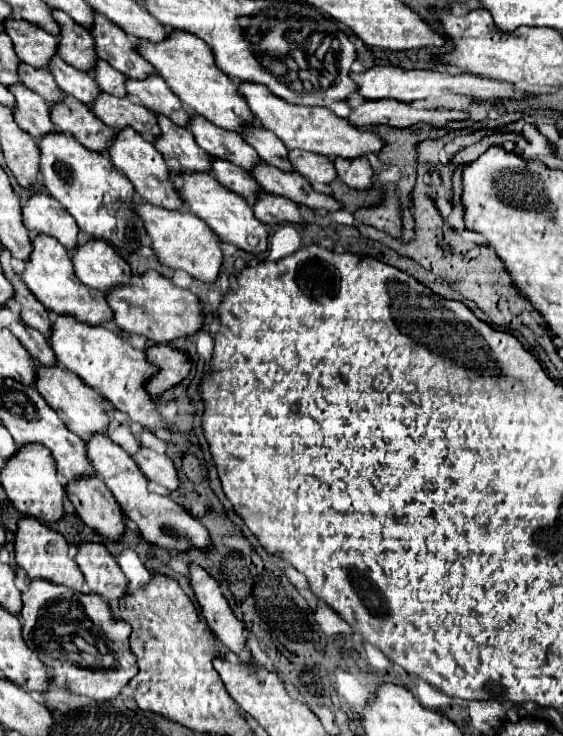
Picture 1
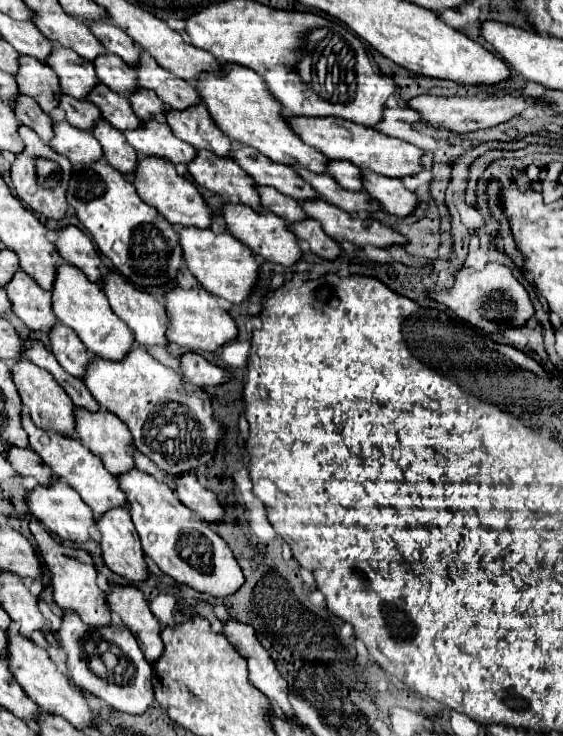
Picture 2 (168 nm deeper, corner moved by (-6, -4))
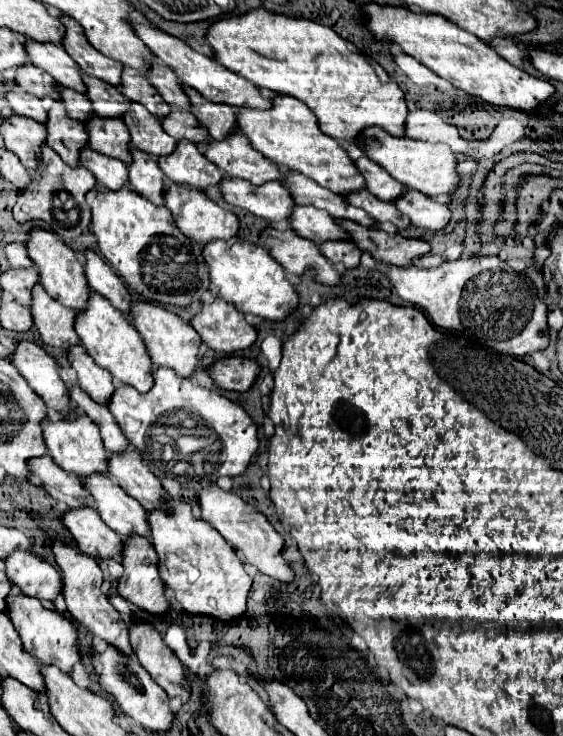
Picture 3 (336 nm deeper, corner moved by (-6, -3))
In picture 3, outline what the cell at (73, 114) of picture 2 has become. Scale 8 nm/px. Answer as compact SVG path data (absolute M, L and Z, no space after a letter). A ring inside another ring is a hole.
M92 118L84 124L90 136L90 148L106 154L110 158L118 158L126 164L132 164L132 146L130 134L122 120L108 120L108 118Z

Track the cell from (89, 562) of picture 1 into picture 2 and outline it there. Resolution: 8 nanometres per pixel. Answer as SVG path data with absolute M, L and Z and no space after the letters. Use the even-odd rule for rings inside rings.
M110 585L106 603L110 611L116 617L120 617L120 621L128 625L128 629L134 633L146 659L154 663L164 649L160 639L162 625L152 615L142 591L136 589L134 585Z

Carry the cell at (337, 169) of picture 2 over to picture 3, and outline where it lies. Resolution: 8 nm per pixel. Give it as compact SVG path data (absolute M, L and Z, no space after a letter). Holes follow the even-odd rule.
M368 156L360 158L356 162L360 174L364 176L366 180L366 188L376 194L380 200L386 200L386 202L396 202L398 198L404 196L406 192L406 186L400 184L398 180L394 180L382 166L378 166L376 162L372 162Z

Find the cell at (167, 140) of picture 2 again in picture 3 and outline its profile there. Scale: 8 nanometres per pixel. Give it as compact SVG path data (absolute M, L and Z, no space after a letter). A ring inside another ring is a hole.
M180 142L178 148L170 156L160 158L158 164L172 182L200 192L206 192L208 186L218 186L222 180L218 166L200 154L198 146L192 142Z

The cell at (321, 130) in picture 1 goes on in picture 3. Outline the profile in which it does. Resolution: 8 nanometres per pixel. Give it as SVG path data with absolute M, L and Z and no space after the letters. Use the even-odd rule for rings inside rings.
M368 130L362 138L362 150L376 164L384 166L392 178L404 182L408 188L418 190L426 196L452 196L460 184L460 174L456 172L458 158L446 144L430 144L410 138L394 138L382 130Z

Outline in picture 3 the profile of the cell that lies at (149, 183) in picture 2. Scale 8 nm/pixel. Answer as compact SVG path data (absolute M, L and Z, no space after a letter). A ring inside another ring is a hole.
M168 182L168 190L164 194L164 204L174 214L178 228L184 230L184 234L188 234L188 238L196 240L202 246L212 240L230 240L240 230L240 222L238 222L236 214L220 208L216 202L212 202L210 198L206 198L202 192L198 192L194 188Z

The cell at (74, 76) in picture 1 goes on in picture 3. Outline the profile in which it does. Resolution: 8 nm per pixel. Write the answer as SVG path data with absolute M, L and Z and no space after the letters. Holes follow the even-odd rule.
M140 104L132 106L132 110L124 116L124 124L130 130L132 146L152 156L168 156L178 144L172 136L164 134L160 120L148 114L148 110L144 110Z

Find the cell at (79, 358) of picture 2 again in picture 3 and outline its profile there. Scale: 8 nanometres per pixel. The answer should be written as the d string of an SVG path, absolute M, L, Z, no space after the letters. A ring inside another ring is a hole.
M72 346L68 350L68 358L72 368L78 374L78 382L80 388L98 404L108 406L108 398L114 394L116 386L112 382L112 376L108 370L102 370L100 366L96 366L96 362L92 360L90 354L84 352L82 346Z

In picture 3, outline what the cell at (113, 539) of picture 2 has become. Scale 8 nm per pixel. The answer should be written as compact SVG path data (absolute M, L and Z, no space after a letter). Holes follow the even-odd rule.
M132 536L130 542L124 546L122 564L124 564L124 574L118 582L118 594L156 618L164 618L166 614L170 614L172 608L164 596L164 582L160 578L160 572L156 570L156 552L152 550L152 542L148 542L148 538Z

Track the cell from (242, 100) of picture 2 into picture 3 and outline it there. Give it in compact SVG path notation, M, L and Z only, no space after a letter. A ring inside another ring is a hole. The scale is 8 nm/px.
M278 96L272 100L270 110L238 108L238 122L240 122L240 132L248 136L252 146L260 150L266 158L270 158L280 166L286 166L288 170L312 178L314 182L332 190L334 194L348 196L354 190L366 188L362 174L356 170L356 162L348 156L348 152L340 146L340 142L328 138L320 130L316 116L312 114L312 110L308 110L308 106L304 106L304 102L292 96Z

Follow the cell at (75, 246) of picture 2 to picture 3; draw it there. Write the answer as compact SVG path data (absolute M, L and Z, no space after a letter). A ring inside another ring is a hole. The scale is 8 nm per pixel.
M92 250L84 252L86 258L86 278L88 284L94 292L98 292L100 296L104 296L116 310L130 314L130 304L132 304L132 294L128 292L126 284L114 274L114 270L100 258L96 256Z

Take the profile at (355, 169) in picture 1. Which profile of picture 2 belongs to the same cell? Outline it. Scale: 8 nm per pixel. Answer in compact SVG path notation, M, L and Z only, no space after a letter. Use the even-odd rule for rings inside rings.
M364 171L364 191L372 199L376 199L384 211L398 217L406 217L408 213L412 213L418 203L416 195L408 191L398 179L376 175L372 171Z

